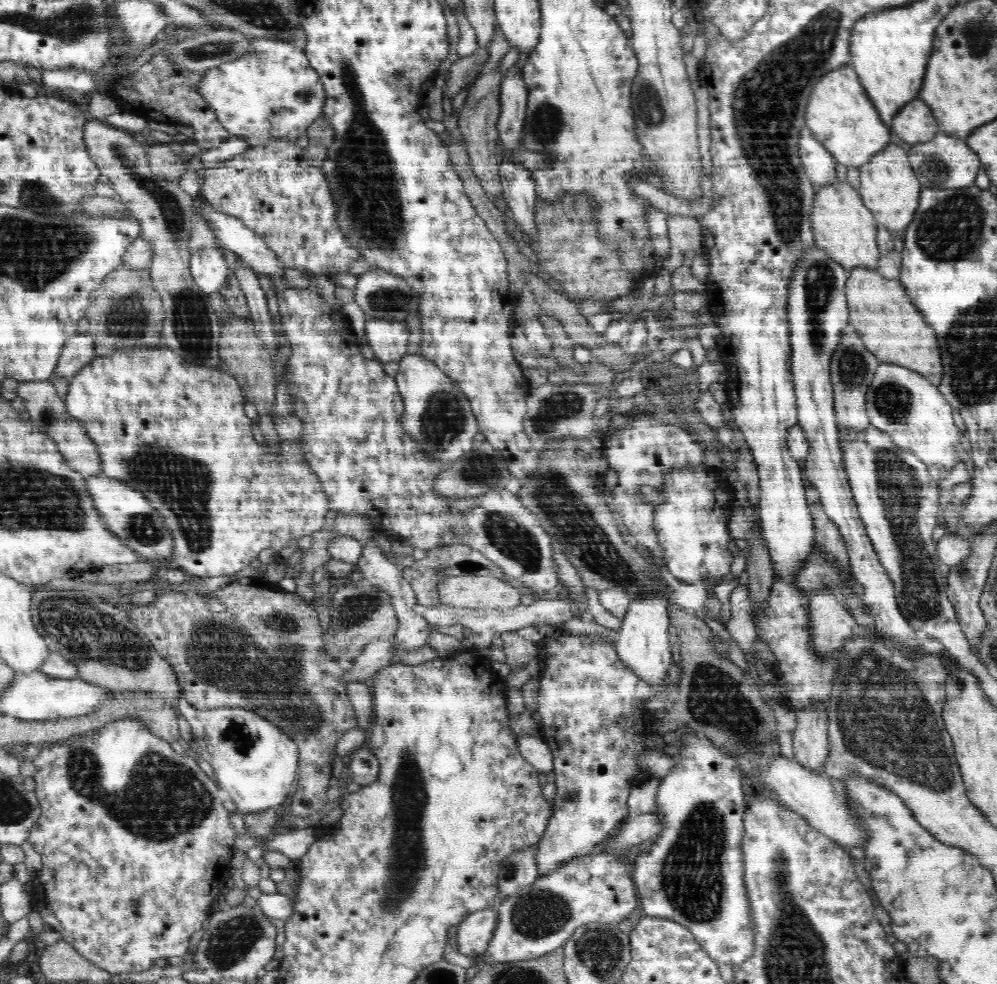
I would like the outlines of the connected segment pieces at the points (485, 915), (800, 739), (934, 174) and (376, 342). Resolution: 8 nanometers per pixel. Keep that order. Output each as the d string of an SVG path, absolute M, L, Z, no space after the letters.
M494 907L472 912L470 916L466 916L458 926L458 951L473 959L481 958L496 931L496 918Z
M824 706L804 707L796 710L796 728L793 732L794 758L810 771L823 770L830 755L828 740L828 717Z
M936 132L932 140L922 141L907 147L908 160L922 188L964 188L972 186L981 168L979 156L968 146L967 141L947 133Z
M368 318L364 330L363 342L370 345L377 360L399 362L406 355L409 333L405 321Z

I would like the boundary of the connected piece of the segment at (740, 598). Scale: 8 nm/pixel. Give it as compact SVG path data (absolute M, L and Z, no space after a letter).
M738 586L730 595L731 617L724 624L744 654L756 655L754 641L758 639L756 625L752 620L752 602L746 586Z

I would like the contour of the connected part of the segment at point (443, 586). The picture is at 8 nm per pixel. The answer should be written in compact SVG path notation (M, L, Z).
M476 575L443 578L437 582L439 604L458 608L498 609L520 605L520 591L506 581Z

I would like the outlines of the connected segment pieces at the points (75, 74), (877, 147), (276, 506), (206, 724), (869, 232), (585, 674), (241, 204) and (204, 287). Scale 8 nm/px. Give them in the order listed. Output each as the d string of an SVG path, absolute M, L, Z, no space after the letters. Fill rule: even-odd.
M54 69L51 71L42 71L42 87L53 89L70 89L87 95L98 90L93 72L82 69Z
M850 63L841 65L838 70L832 69L814 86L806 110L806 127L832 153L836 162L846 167L861 167L895 141L892 128L884 126Z
M162 346L99 354L71 378L65 404L68 414L80 421L87 435L95 441L96 449L99 450L100 459L103 462L102 474L124 480L124 484L132 484L134 488L140 488L140 492L144 492L143 495L148 496L148 500L152 500L152 508L155 508L156 513L160 513L160 517L164 519L164 525L171 530L175 547L172 549L170 558L164 562L166 566L184 570L191 577L230 576L239 570L244 570L254 558L258 558L258 554L264 548L272 548L274 552L280 552L290 542L297 542L302 536L323 531L328 514L328 496L321 490L320 479L312 474L310 467L305 463L305 452L302 452L301 440L296 439L292 442L282 440L278 452L273 452L268 445L258 444L252 436L253 425L244 411L245 399L240 386L231 374L220 368L188 364L183 358L178 358L170 347Z
M182 696L175 705L179 714L190 723L201 758L212 766L219 786L228 792L240 812L260 812L278 807L294 791L298 747L268 719L238 707L200 710Z
M836 182L819 187L814 194L812 212L810 216L812 232L814 233L815 244L823 248L832 260L850 271L856 267L876 269L881 252L877 245L876 235L879 227L875 216L864 206L860 193L847 182Z
M566 630L562 631L564 634L560 636L552 634L550 638L546 638L548 660L537 692L537 714L542 717L540 736L548 743L554 755L551 778L556 785L552 818L548 821L535 852L539 878L552 873L557 865L564 865L565 861L570 861L573 857L585 856L586 853L597 850L628 817L627 798L631 790L652 778L637 759L638 754L644 750L642 740L646 736L640 736L635 730L617 727L619 718L642 714L638 704L654 696L647 681L640 680L634 672L624 667L618 652L612 646L600 644L598 638L590 638L589 635L566 634ZM584 640L590 642L590 646L584 646Z
M273 139L266 143L249 146L242 154L217 162L216 168L200 172L200 198L216 211L239 218L248 228L263 236L287 268L308 270L315 274L329 276L348 273L352 262L359 260L358 250L352 248L335 225L336 205L328 189L328 183L321 167L308 166L303 157L304 149L296 141Z
M218 246L195 250L189 263L192 277L202 292L218 291L228 278L228 263Z

